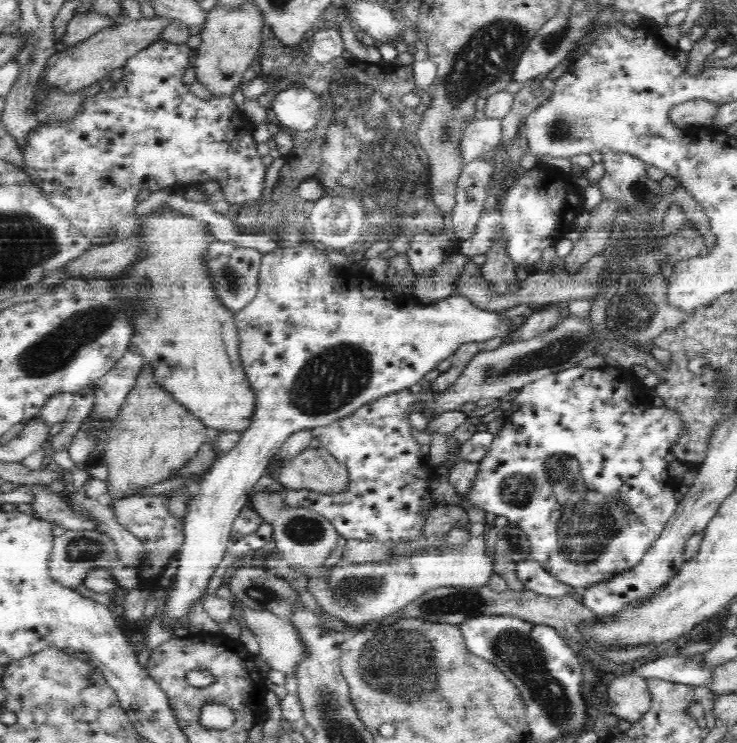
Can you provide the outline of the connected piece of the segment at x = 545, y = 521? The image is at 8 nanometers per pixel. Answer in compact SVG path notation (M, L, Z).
M607 365L602 369L576 366L544 376L540 380L518 389L517 395L514 396L514 400L511 400L510 405L513 407L513 413L510 418L506 419L501 431L495 434L486 456L478 462L479 469L477 477L474 479L474 486L466 496L462 496L464 504L476 506L484 512L494 512L497 516L506 516L509 522L516 522L529 538L531 547L529 558L536 560L556 580L564 585L569 585L574 590L582 590L594 586L594 584L606 582L606 579L614 578L616 574L632 570L656 542L679 505L674 498L675 490L670 488L671 476L667 473L666 454L685 431L681 418L674 410L653 405L648 399L647 390L633 377L631 370L610 368Z

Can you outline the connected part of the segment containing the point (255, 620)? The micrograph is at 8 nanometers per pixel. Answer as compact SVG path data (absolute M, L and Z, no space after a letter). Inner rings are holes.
M242 604L244 609L244 622L246 627L252 631L259 646L260 652L257 657L260 657L266 665L270 665L270 670L279 670L286 675L286 682L282 685L280 696L283 692L298 694L298 681L295 677L295 668L297 664L305 657L303 650L303 644L300 640L298 631L290 625L289 620L283 620L278 616L275 616L268 610L251 610L248 606Z

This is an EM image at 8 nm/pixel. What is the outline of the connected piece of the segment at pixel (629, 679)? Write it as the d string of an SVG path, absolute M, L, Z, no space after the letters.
M636 673L620 675L610 682L608 692L608 713L635 723L648 712L652 700L647 680Z

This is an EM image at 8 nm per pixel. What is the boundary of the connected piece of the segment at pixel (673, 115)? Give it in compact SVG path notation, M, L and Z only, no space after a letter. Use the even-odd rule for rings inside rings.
M688 99L670 110L668 120L678 129L689 126L711 127L720 105L706 99Z

